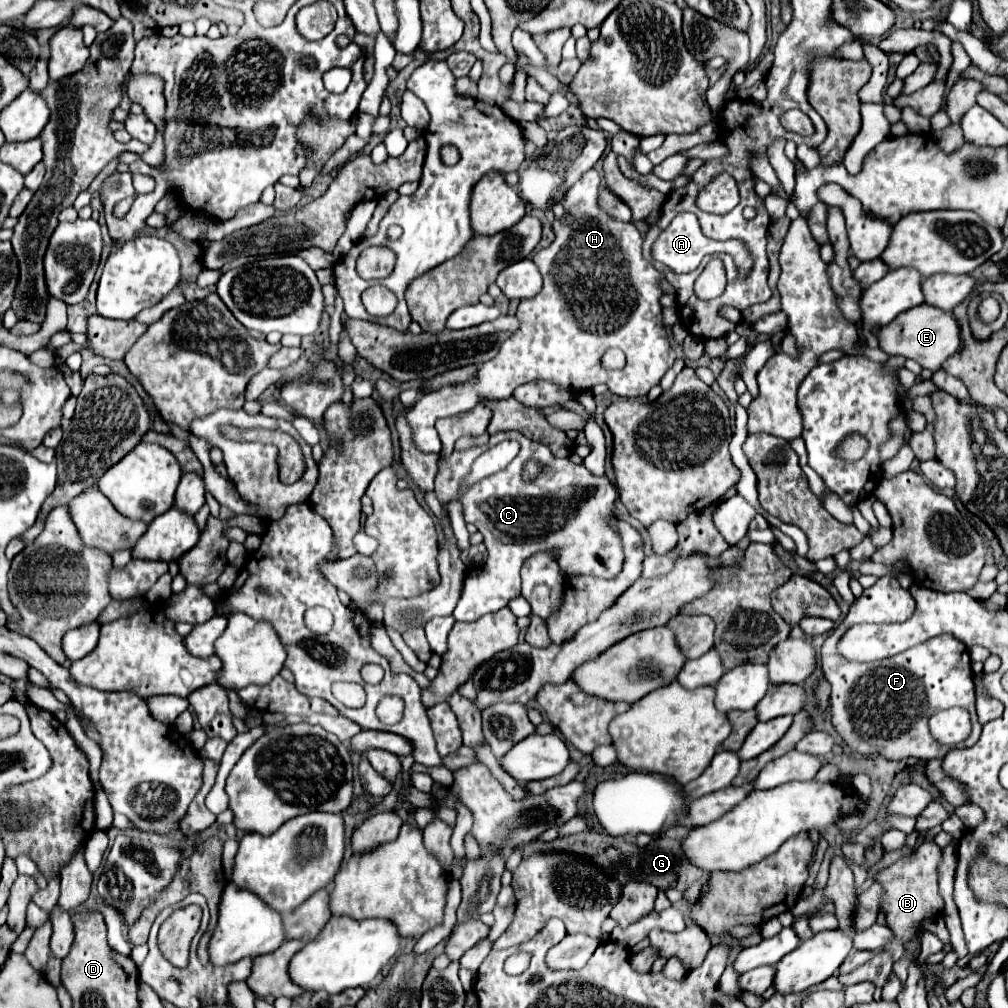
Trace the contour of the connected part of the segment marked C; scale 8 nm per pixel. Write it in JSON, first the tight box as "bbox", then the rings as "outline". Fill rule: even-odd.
{"bbox":[454,432,624,622],"outline":[[[498,432],[490,436],[488,444],[472,448],[490,448],[502,440],[518,440],[518,456],[502,472],[484,478],[462,496],[464,520],[478,528],[488,550],[486,564],[466,573],[464,588],[454,610],[454,618],[464,622],[496,612],[518,596],[520,568],[538,552],[554,552],[564,578],[570,578],[572,574],[616,578],[624,562],[620,534],[612,530],[612,518],[618,516],[618,488],[605,475],[596,476],[570,458],[554,456],[548,446],[530,440],[520,432]],[[530,460],[538,462],[542,472],[526,482],[522,470]]]}

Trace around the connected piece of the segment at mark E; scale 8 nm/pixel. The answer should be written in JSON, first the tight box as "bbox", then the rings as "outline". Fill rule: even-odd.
{"bbox":[878,304,962,372],"outline":[[[920,304],[914,310],[906,310],[900,318],[894,318],[888,326],[884,326],[878,334],[880,348],[890,356],[904,356],[916,360],[922,368],[936,372],[944,360],[956,354],[962,346],[960,338],[960,324],[950,310],[940,310],[932,304]]]}

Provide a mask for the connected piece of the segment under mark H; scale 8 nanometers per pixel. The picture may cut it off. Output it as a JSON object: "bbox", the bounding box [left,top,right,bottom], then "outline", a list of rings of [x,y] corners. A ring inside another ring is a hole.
{"bbox":[408,168,676,454],"outline":[[[590,168],[564,194],[562,204],[566,212],[562,218],[556,218],[552,222],[556,240],[548,248],[532,256],[534,264],[542,272],[544,288],[534,298],[520,300],[520,306],[516,312],[516,318],[520,320],[520,330],[514,332],[500,346],[498,356],[478,366],[474,380],[466,384],[458,384],[458,386],[446,386],[438,392],[426,394],[416,402],[414,410],[408,412],[408,422],[414,430],[414,442],[420,450],[436,452],[436,454],[440,452],[442,442],[434,428],[434,422],[438,418],[472,410],[476,402],[482,402],[482,400],[510,398],[512,392],[526,382],[552,380],[560,384],[562,388],[568,388],[570,392],[590,390],[592,386],[602,382],[616,396],[638,398],[638,396],[646,396],[652,386],[660,384],[666,370],[674,364],[676,352],[670,346],[670,334],[664,326],[662,304],[660,304],[660,298],[664,294],[660,288],[660,284],[664,282],[664,274],[644,260],[642,256],[644,236],[638,232],[638,228],[634,224],[612,218],[606,210],[600,208],[600,202],[598,202],[600,188],[602,188],[602,178],[594,168]],[[612,346],[622,348],[626,354],[626,366],[622,370],[604,370],[600,366],[602,354]]]}

